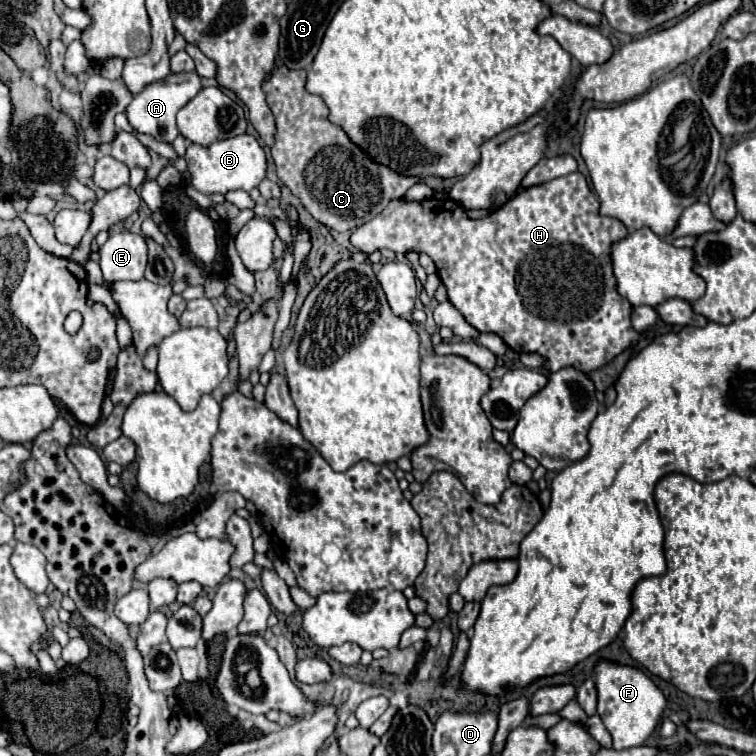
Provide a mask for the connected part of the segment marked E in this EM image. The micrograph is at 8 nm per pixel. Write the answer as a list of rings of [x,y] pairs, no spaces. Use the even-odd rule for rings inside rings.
[[[117,232],[99,250],[101,270],[107,282],[141,280],[147,264],[147,242],[141,234]]]

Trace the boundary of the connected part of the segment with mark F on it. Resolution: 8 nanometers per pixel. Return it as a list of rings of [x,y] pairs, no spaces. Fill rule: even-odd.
[[[601,658],[595,664],[595,688],[599,694],[597,714],[601,716],[605,728],[613,736],[613,748],[627,750],[641,746],[661,720],[661,714],[665,710],[663,692],[653,684],[653,680],[643,670],[635,666],[623,666],[607,658]]]

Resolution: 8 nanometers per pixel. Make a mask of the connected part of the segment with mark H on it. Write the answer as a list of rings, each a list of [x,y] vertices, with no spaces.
[[[573,172],[569,176],[555,178],[555,180],[547,182],[547,184],[531,186],[531,188],[525,188],[525,190],[517,192],[517,196],[513,196],[501,208],[497,208],[493,214],[489,214],[489,216],[485,216],[481,220],[471,220],[467,216],[467,210],[461,204],[451,202],[449,198],[445,198],[445,200],[427,198],[427,200],[421,200],[421,202],[405,202],[403,198],[391,200],[391,204],[379,216],[375,216],[373,220],[369,220],[363,226],[359,226],[357,230],[353,230],[351,244],[357,250],[365,252],[365,254],[371,254],[373,250],[383,250],[383,248],[387,248],[387,250],[391,250],[395,254],[405,254],[411,248],[425,252],[437,264],[439,278],[441,278],[441,282],[445,284],[445,288],[449,292],[449,302],[463,314],[463,318],[473,328],[477,328],[479,332],[493,332],[493,334],[501,336],[503,342],[509,348],[513,348],[515,352],[537,352],[537,354],[545,356],[547,358],[545,366],[551,372],[557,372],[559,368],[569,368],[571,366],[571,368],[579,368],[581,372],[589,374],[591,370],[597,370],[597,368],[609,364],[623,350],[631,348],[631,344],[635,344],[635,340],[639,338],[639,334],[631,326],[631,310],[633,310],[633,306],[629,304],[627,298],[619,296],[619,292],[615,288],[615,274],[613,274],[613,268],[611,268],[611,244],[615,244],[615,240],[623,240],[623,236],[627,236],[627,228],[619,220],[599,214],[597,196],[591,192],[585,176],[581,172]]]

